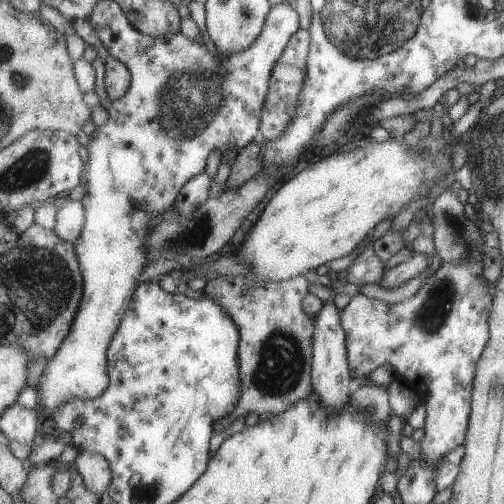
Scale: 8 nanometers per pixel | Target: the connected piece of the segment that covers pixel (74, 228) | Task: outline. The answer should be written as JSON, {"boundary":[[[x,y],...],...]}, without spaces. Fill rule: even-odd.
{"boundary":[[[67,197],[60,199],[55,232],[63,239],[75,243],[81,236],[86,221],[85,205],[82,201]]]}

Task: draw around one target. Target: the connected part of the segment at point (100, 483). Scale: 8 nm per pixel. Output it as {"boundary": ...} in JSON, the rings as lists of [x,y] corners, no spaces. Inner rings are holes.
{"boundary":[[[81,450],[74,467],[84,478],[86,487],[98,495],[107,491],[113,480],[109,460],[105,455],[95,451]]]}

